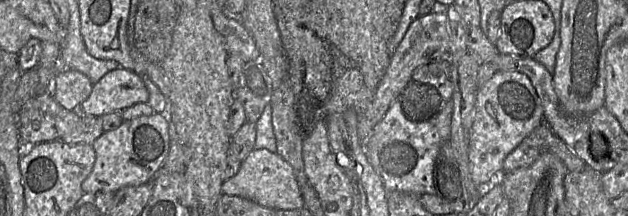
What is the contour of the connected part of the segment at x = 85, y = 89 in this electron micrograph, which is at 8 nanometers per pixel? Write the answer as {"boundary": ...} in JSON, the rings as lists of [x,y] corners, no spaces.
{"boundary":[[[62,67],[53,79],[52,95],[66,110],[78,111],[91,94],[93,86],[91,80],[81,72]]]}

